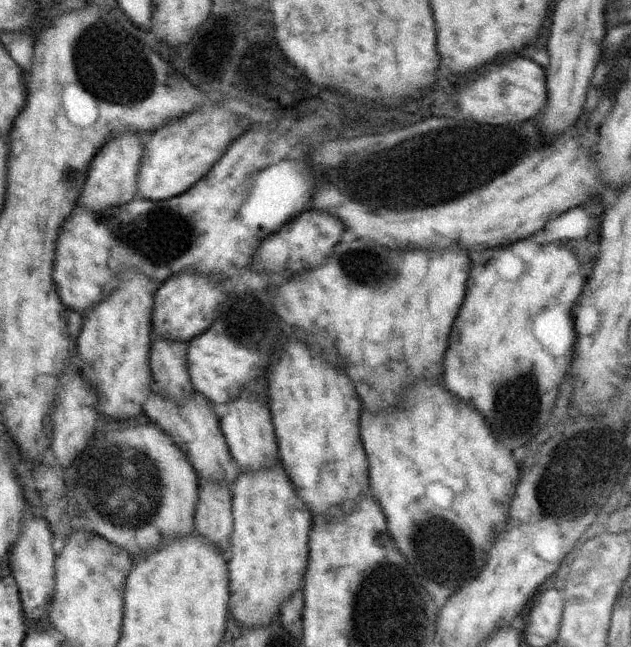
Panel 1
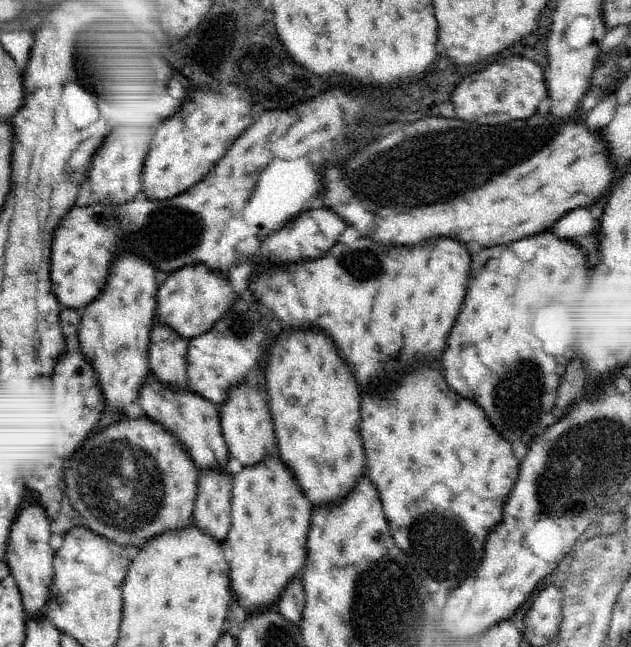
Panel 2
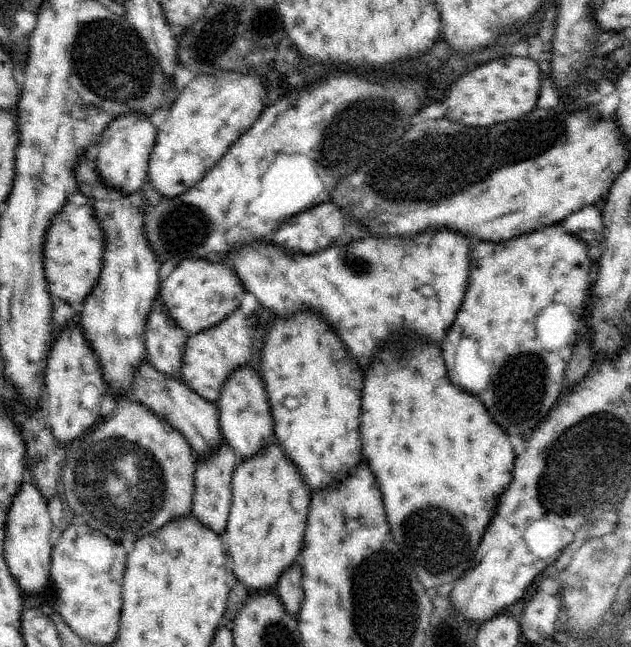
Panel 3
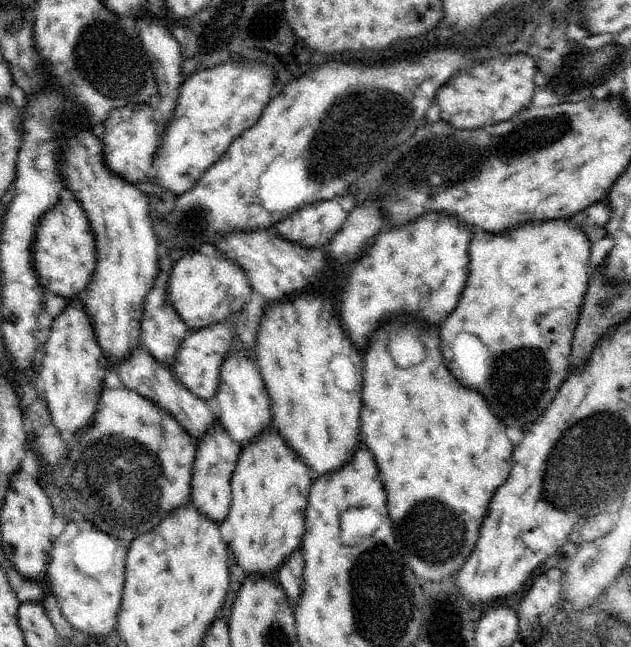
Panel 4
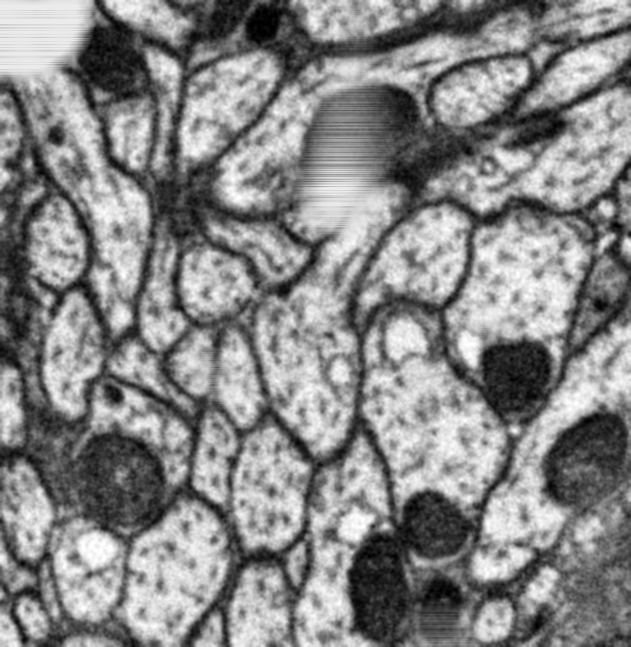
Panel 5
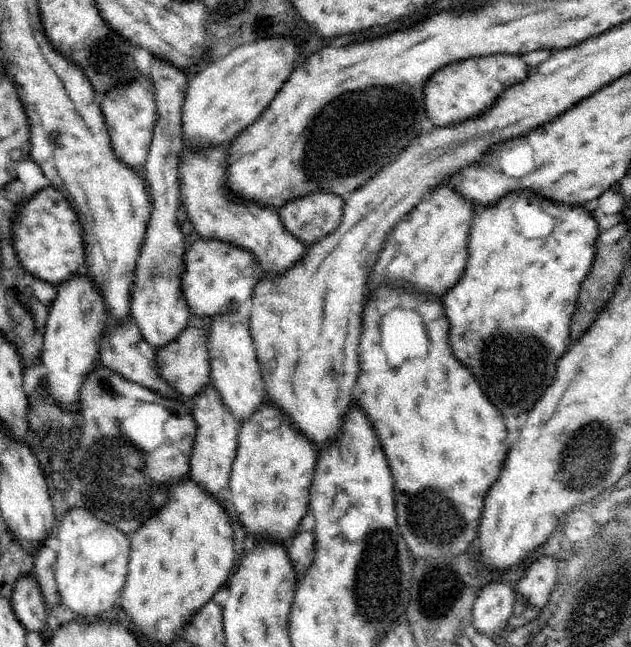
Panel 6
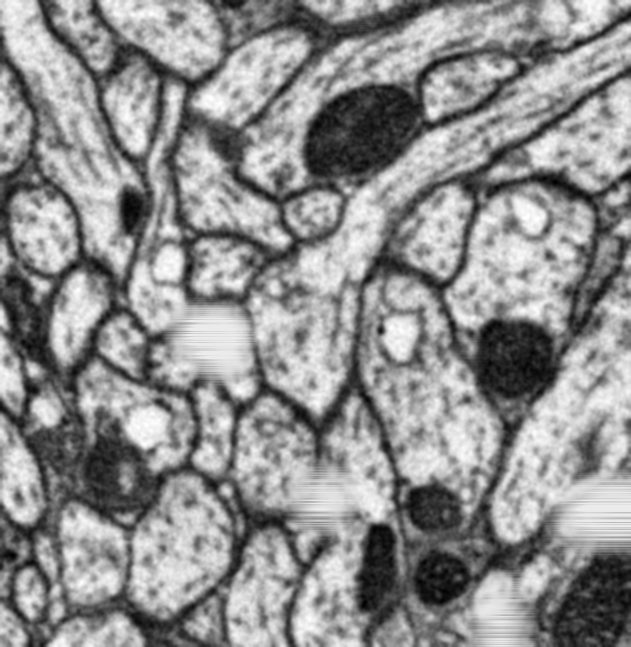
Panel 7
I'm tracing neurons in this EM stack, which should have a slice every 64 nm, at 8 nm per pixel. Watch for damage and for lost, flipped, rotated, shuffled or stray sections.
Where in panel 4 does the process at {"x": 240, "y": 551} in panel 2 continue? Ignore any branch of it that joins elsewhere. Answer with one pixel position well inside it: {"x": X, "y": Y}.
{"x": 271, "y": 488}

